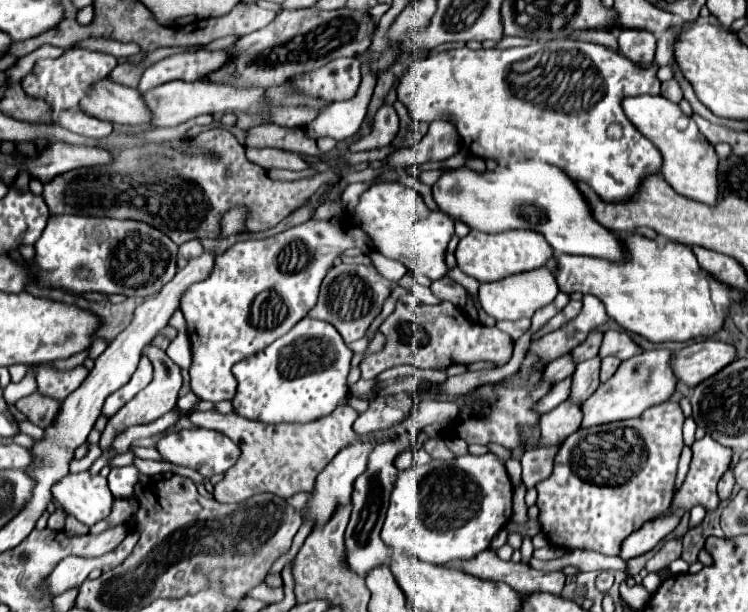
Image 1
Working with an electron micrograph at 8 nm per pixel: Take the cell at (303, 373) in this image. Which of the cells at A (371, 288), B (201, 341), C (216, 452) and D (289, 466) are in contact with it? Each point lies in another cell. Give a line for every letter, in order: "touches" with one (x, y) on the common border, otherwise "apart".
A: touches (332, 326)
B: touches (258, 352)
C: apart
D: touches (286, 422)

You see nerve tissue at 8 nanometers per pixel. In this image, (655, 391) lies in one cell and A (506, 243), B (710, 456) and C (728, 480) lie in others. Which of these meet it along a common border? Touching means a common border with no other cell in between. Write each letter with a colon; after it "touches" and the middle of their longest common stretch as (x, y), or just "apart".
A: apart
B: apart
C: apart

